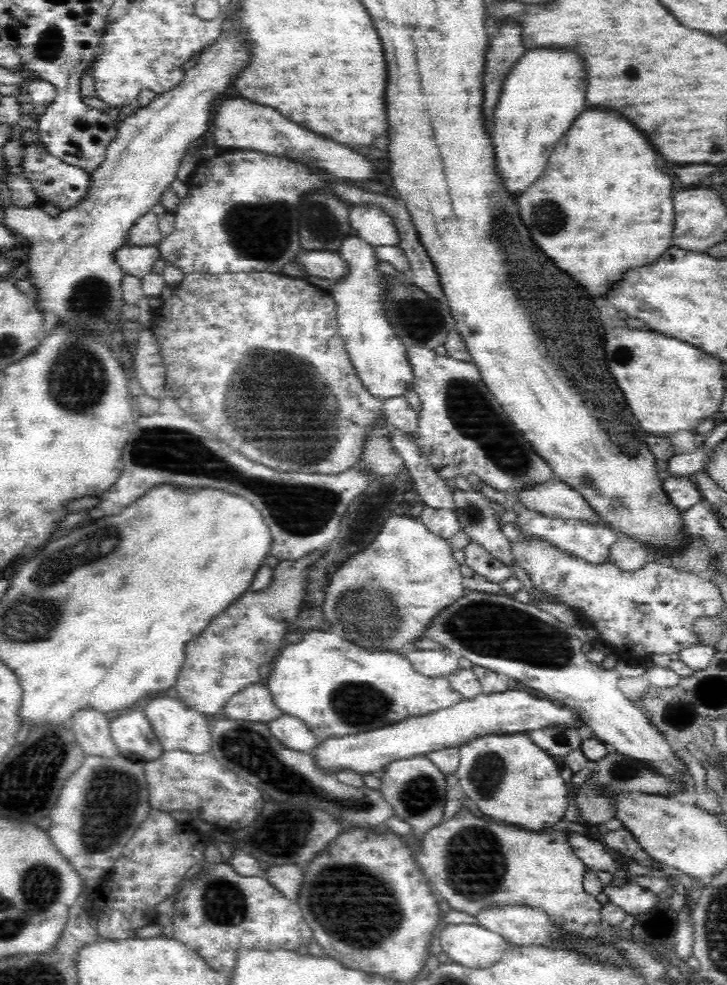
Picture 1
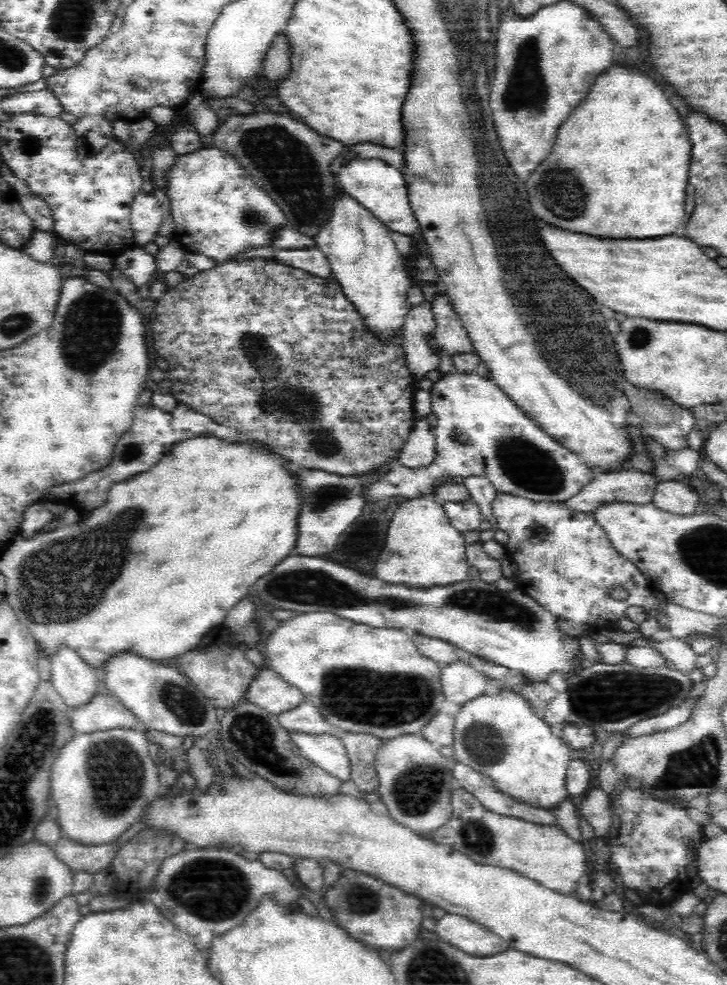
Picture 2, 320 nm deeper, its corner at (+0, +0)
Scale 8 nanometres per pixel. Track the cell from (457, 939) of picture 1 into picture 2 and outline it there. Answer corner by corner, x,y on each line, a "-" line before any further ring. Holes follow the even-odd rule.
448,913
436,924
434,930
440,934
441,940
472,956
490,956
508,950
508,942
502,937
462,915
450,916

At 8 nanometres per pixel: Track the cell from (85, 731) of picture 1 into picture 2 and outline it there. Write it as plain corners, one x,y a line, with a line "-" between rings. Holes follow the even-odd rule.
66,645
60,648
55,655
54,658
50,658
50,663
52,663
50,681
54,685
56,692
60,694
66,705
77,707
89,703
94,695
98,695
98,678
102,678
100,669
93,669
74,649
70,649

